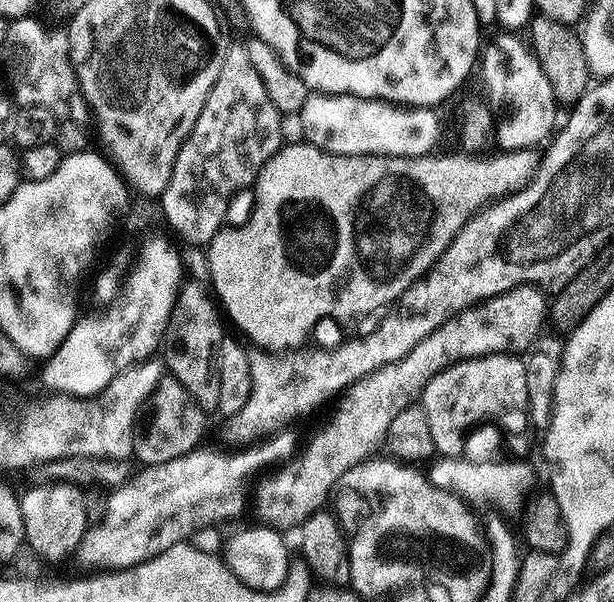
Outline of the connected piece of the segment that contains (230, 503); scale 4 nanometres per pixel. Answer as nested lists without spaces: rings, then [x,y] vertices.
[[[293,429],[279,430],[268,438],[263,438],[251,445],[226,450],[206,450],[199,448],[184,456],[176,456],[176,460],[168,460],[164,464],[142,466],[133,478],[109,491],[107,510],[102,519],[95,521],[83,534],[76,551],[86,568],[105,568],[106,570],[126,570],[140,562],[147,562],[168,548],[193,539],[199,530],[209,526],[217,527],[218,522],[230,522],[241,516],[248,506],[242,503],[242,497],[247,497],[248,487],[263,472],[289,462],[300,446],[300,438],[293,434]]]

